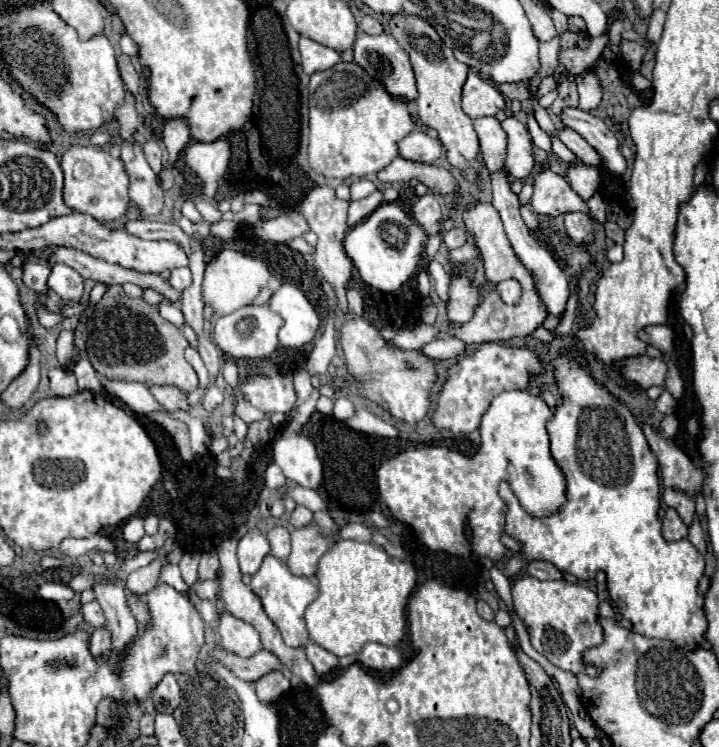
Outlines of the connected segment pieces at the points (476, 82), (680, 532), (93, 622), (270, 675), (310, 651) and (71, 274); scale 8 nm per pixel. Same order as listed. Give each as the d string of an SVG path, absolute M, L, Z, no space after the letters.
M471 70L463 86L463 110L469 114L469 118L475 120L483 116L495 116L505 108L507 98L499 92L499 88Z
M669 508L663 516L663 538L669 542L681 540L687 536L687 530L689 530L689 526L681 520L681 516L673 508Z
M89 602L89 604L83 604L81 606L81 614L85 618L85 622L93 628L101 628L105 624L105 616L103 616L103 610L99 606L99 602Z
M271 670L265 676L261 676L257 682L257 696L261 702L271 704L275 702L283 692L287 692L291 688L289 684L289 674L281 672L281 670Z
M309 642L309 644L305 646L305 652L307 652L307 658L311 660L311 664L313 664L313 668L315 668L315 672L317 672L319 676L321 676L321 674L327 674L329 670L333 670L333 668L339 666L339 658L337 658L335 654L327 652L325 648L321 648L321 646L315 644L315 642Z
M53 264L49 288L67 302L79 302L83 296L83 278L79 272L67 268L65 264Z

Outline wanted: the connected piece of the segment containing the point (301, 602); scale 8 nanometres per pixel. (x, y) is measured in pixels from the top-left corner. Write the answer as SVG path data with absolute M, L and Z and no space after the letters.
M267 554L261 568L257 570L257 574L251 580L251 590L259 596L267 616L271 618L271 622L281 630L283 640L287 646L305 646L307 642L307 628L305 628L305 610L307 606L317 598L319 590L315 586L315 582L307 576L295 576L291 574L289 566L285 564L285 560Z

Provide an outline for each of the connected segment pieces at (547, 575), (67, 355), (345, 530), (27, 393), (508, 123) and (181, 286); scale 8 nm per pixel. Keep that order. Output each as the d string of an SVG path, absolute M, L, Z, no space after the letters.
M541 560L529 562L529 564L527 564L527 572L529 572L531 576L539 578L539 580L561 580L561 572L559 572L553 564L541 562Z
M63 330L57 340L57 358L63 368L67 368L75 360L75 346L73 346L73 334Z
M347 524L347 526L341 528L341 536L351 538L351 540L359 540L359 542L369 542L373 532L367 526L361 526L361 524Z
M31 344L29 346L29 362L27 362L25 370L1 394L3 402L11 410L19 410L27 404L27 400L31 398L31 394L35 392L35 388L39 384L39 368L41 368L41 352L35 344Z
M507 116L501 122L501 128L507 134L507 156L503 168L509 178L525 180L535 164L533 158L533 138L523 122L513 116Z
M175 268L171 270L171 278L169 278L169 284L177 290L185 290L187 286L191 286L193 278L191 278L191 270L185 270L185 268Z

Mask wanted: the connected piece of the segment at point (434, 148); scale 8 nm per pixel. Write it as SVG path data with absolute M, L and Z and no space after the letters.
M415 130L399 142L399 154L407 160L433 164L443 154L443 144L437 138L429 138L425 132Z

